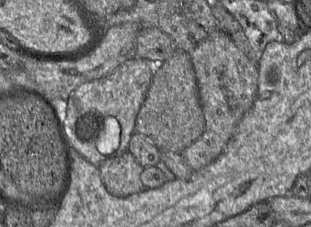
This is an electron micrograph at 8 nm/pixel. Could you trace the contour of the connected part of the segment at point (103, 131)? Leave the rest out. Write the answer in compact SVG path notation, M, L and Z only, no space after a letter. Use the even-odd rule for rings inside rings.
M134 58L107 76L78 86L68 98L67 116L62 126L68 145L97 167L105 160L128 151L130 139L135 133L136 118L157 64Z

